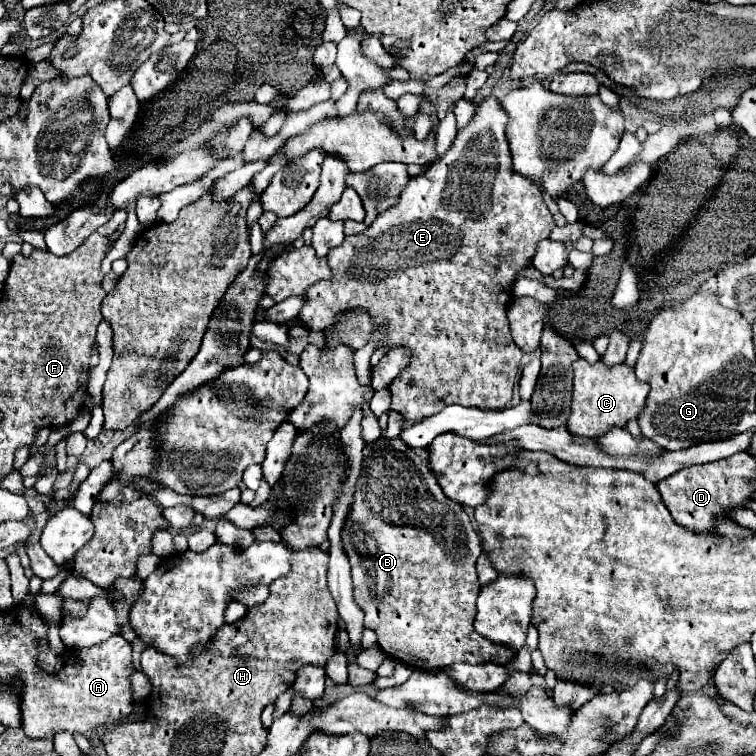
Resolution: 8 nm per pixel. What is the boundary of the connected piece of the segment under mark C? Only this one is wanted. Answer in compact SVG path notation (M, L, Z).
M579 357L573 363L573 399L571 399L571 415L567 419L567 429L573 435L595 437L609 431L613 425L625 427L629 419L635 419L641 413L647 393L649 385L635 377L631 365L619 363L607 367L601 359L591 365Z

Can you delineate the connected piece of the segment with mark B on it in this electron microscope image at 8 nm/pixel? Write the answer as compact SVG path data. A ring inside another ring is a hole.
M379 437L375 443L365 445L363 449L363 473L359 473L359 481L355 485L355 501L351 503L351 513L347 515L347 521L343 525L343 549L347 553L347 559L351 563L351 575L353 575L353 595L357 605L365 611L365 627L373 629L379 639L379 647L391 655L397 657L399 661L407 663L413 669L445 669L455 663L469 663L469 665L485 665L485 663L495 663L495 665L507 665L509 661L515 659L515 653L507 645L499 645L493 641L487 641L483 635L475 633L473 621L475 621L475 599L479 595L479 579L477 579L477 557L481 555L481 539L473 529L471 517L465 513L465 509L457 503L451 501L441 489L439 483L435 481L435 473L431 473L427 449L411 449L409 445L403 445L401 437L387 439Z

